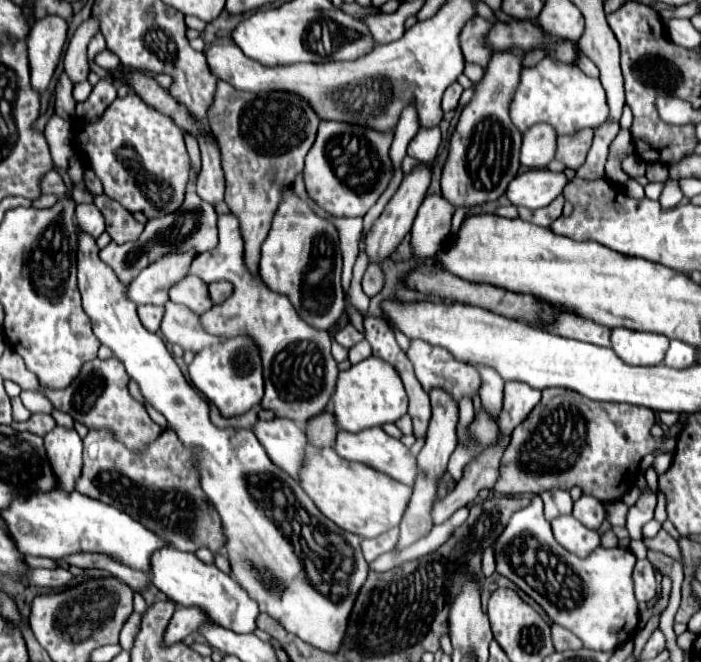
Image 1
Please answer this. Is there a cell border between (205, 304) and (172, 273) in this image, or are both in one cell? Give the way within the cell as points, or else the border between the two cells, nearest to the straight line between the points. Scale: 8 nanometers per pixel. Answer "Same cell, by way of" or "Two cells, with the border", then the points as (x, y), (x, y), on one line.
Two cells, with the border (170, 301), (169, 290), (172, 289), (174, 285), (177, 285), (181, 280), (183, 280), (183, 278), (186, 278), (188, 275), (190, 275)

